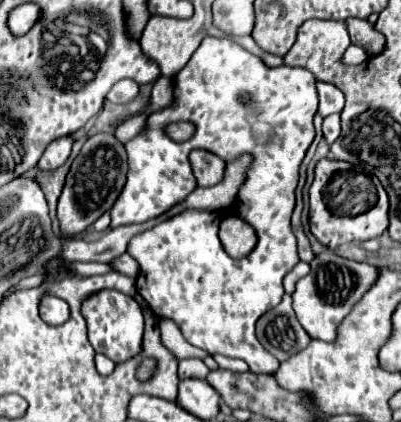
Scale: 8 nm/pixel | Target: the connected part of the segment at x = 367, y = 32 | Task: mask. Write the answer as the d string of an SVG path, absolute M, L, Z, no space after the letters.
M349 18L347 20L347 26L349 26L349 36L351 36L351 42L361 46L369 56L375 56L383 50L385 46L385 36L381 32L377 32L373 28L373 24L369 24L367 20L361 20L361 18Z

